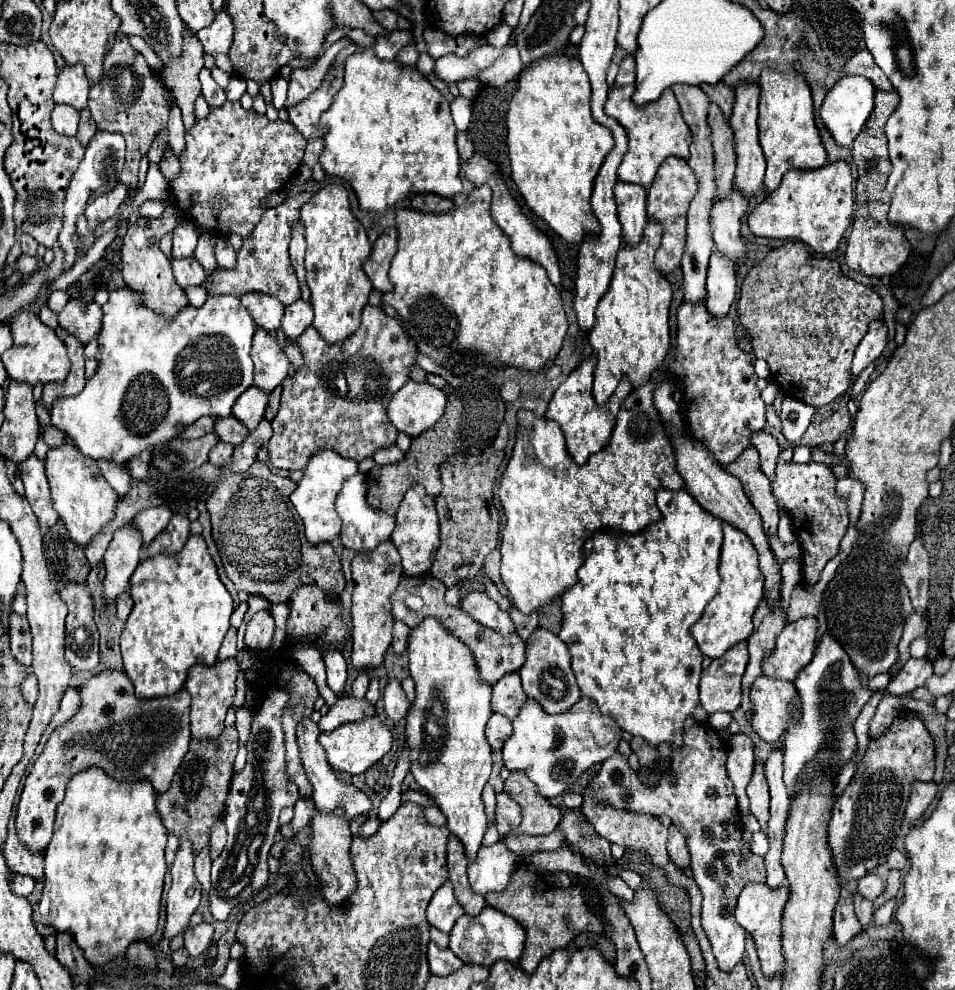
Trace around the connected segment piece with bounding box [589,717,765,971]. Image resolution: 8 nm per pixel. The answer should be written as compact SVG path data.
M693 717L687 719L685 731L683 731L683 747L673 745L671 753L671 775L665 777L663 783L657 787L631 787L631 769L627 767L627 759L619 753L615 753L607 763L601 765L601 771L589 781L591 793L595 799L603 801L605 805L611 805L613 809L625 809L625 811L635 811L635 813L647 813L653 817L667 815L673 825L687 837L689 843L689 853L691 853L691 871L693 879L701 889L703 895L703 929L707 939L711 941L715 959L723 971L731 971L745 953L745 929L737 925L735 921L735 905L741 889L751 883L751 881L765 881L765 867L763 867L763 857L751 855L749 861L741 861L741 819L737 811L737 799L733 791L733 783L727 775L725 769L727 761L727 745L719 739L717 731L707 723L707 727Z

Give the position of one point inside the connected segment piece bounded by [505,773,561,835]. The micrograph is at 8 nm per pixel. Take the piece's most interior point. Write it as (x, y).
(539, 818)

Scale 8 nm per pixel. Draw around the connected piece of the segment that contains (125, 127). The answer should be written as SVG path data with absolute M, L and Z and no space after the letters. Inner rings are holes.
M125 35L115 39L115 45L105 59L103 83L91 85L89 111L97 123L97 131L121 133L125 137L127 157L123 171L117 175L117 181L135 187L139 161L149 151L159 127L165 127L169 111L167 101L163 99L163 91L159 91L159 83L155 83L155 77L151 75L151 67L137 51L131 49Z

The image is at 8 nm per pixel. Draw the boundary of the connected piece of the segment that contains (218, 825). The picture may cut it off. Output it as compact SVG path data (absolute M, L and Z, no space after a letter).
M221 818L213 825L210 834L210 856L215 860L223 851L227 840L227 830L224 819Z

